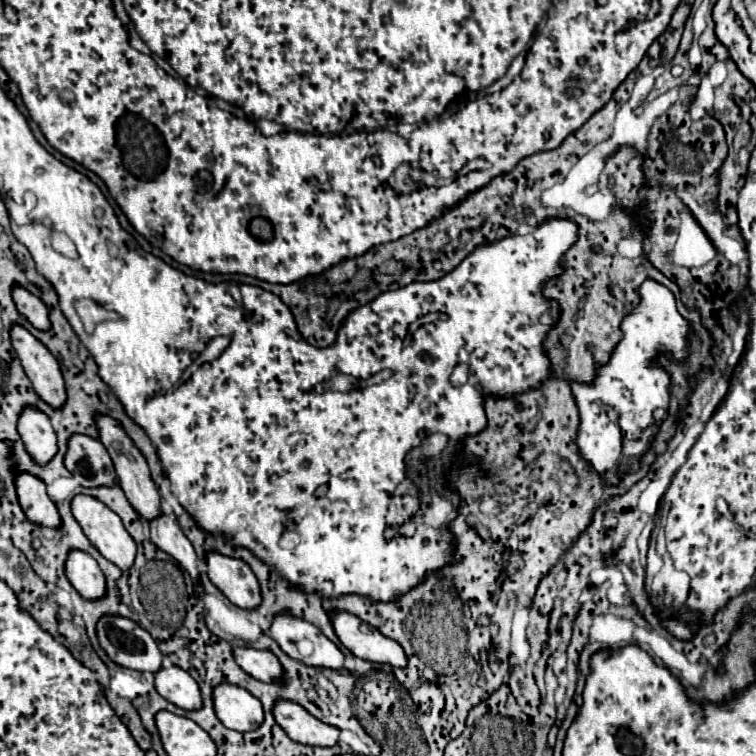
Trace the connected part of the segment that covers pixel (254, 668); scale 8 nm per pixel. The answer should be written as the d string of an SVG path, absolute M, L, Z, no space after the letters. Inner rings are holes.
M235 646L233 648L235 662L253 678L261 682L271 682L273 678L279 680L283 674L283 668L277 660L277 656L269 650L255 650L251 646Z

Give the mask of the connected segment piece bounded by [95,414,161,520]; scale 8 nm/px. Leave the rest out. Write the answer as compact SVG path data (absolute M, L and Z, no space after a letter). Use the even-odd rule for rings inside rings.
M97 414L97 416L95 416L95 424L97 424L97 430L99 430L99 440L105 444L107 452L109 452L111 458L113 458L115 472L117 472L117 482L119 482L119 486L123 488L127 500L131 502L131 506L133 506L145 520L157 518L157 516L161 514L161 498L159 498L157 488L153 486L151 472L149 472L149 466L147 466L145 456L143 456L141 450L135 446L135 442L129 438L129 434L125 432L125 428L121 426L119 420L115 420L115 418L107 416L107 414Z

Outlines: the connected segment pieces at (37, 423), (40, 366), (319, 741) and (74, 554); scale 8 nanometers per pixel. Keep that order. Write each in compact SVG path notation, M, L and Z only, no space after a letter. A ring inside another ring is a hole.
M25 406L19 414L17 430L27 452L35 458L37 464L47 464L57 452L57 438L47 414L35 406Z
M13 324L9 334L11 334L11 344L35 392L47 404L59 408L65 398L65 384L55 356L21 324Z
M277 700L273 706L275 722L287 732L287 736L299 744L309 746L335 746L339 730L319 722L301 704L291 700Z
M69 550L65 560L65 574L71 586L87 600L101 598L105 594L103 572L99 570L95 558L83 550Z

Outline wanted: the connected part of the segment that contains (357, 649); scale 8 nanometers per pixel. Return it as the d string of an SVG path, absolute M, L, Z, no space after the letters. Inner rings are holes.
M329 610L329 618L341 644L349 648L357 658L391 666L407 664L405 652L395 640L385 638L379 630L359 620L357 616L343 610Z

